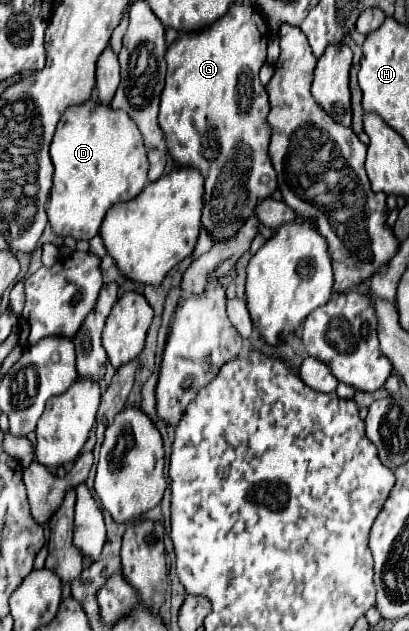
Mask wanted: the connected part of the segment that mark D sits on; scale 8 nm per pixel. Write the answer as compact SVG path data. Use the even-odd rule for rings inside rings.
M96 101L68 107L64 111L50 147L50 155L54 161L54 185L46 213L52 231L60 237L74 237L76 241L92 239L112 205L132 201L148 184L147 149L142 143L142 133L138 131L138 127L134 127L130 117L124 115L124 111L114 111L112 107Z

